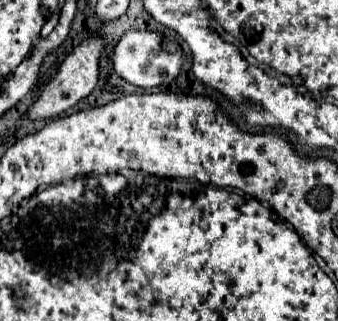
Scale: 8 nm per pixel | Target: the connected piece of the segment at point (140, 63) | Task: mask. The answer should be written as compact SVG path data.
M139 30L125 32L113 52L115 74L127 80L129 84L147 88L147 90L159 84L169 84L181 72L181 52L165 54L161 50L161 42L163 42L163 36L159 32L139 32Z

